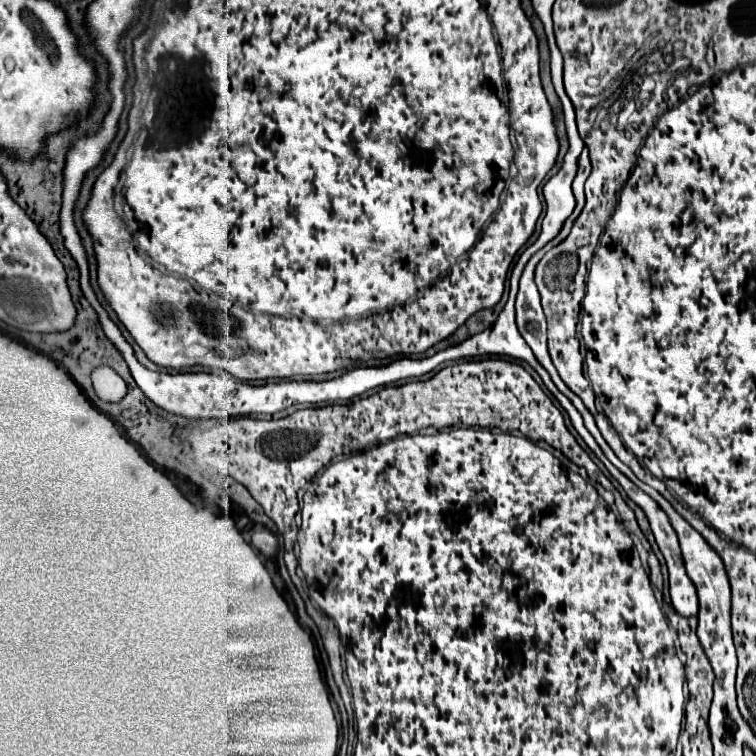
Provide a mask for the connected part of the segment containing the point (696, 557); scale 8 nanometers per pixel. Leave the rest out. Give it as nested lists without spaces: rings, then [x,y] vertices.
[[[637,477],[633,479],[633,483],[643,489],[645,493],[649,493],[659,507],[667,513],[679,543],[681,543],[681,551],[683,551],[683,561],[685,561],[685,569],[689,579],[693,581],[693,585],[697,587],[697,595],[699,595],[699,627],[697,627],[697,637],[703,645],[703,651],[707,655],[707,659],[711,661],[711,665],[715,665],[715,677],[727,677],[729,673],[723,673],[725,665],[737,665],[737,657],[735,657],[735,647],[733,645],[733,635],[727,633],[727,625],[731,625],[731,587],[729,587],[729,577],[723,565],[723,559],[717,555],[717,551],[673,509],[673,505],[653,487],[645,485],[643,481],[639,481]]]

